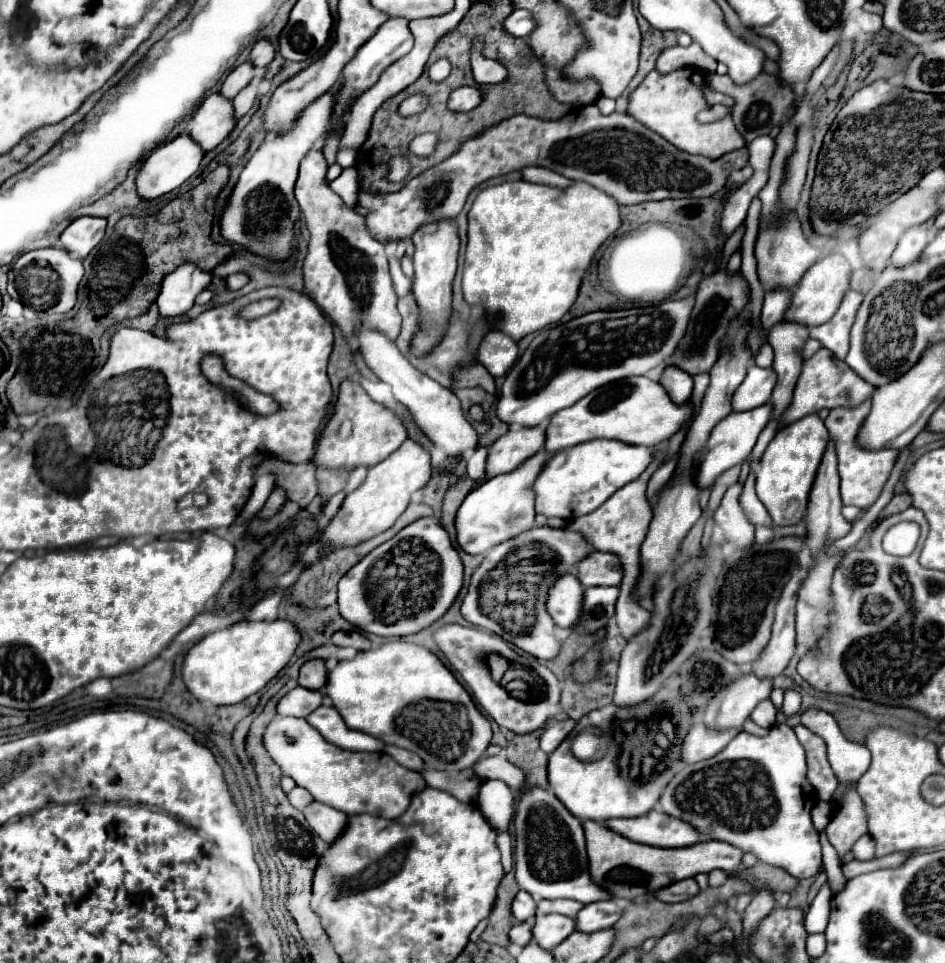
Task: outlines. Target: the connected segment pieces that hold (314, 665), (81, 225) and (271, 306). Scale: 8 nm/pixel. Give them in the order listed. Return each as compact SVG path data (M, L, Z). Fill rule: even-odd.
M311 659L307 661L299 671L299 685L311 691L323 689L327 683L327 669L323 659Z
M79 217L75 219L63 233L61 233L61 245L71 255L85 259L89 251L103 239L105 235L105 219L99 217Z
M263 299L263 301L251 303L249 307L245 307L245 309L241 311L240 315L243 315L247 320L252 320L271 313L271 311L275 311L275 309L277 309L277 305L279 305L279 301L277 301L277 299Z

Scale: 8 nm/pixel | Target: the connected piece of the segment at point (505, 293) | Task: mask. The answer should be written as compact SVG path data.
M505 181L501 185L485 187L475 197L469 211L469 243L463 269L465 301L469 305L481 305L489 315L501 313L503 321L495 321L495 327L515 341L523 339L527 333L541 331L543 327L557 323L571 309L593 255L621 223L619 203L605 191L583 181L573 181L573 185L565 189L529 181Z

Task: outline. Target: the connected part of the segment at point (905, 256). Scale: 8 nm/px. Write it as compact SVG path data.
M913 227L913 229L905 231L905 235L901 237L901 241L891 257L891 263L895 267L903 267L903 265L911 263L915 257L919 257L923 253L927 243L929 243L929 237L923 227Z

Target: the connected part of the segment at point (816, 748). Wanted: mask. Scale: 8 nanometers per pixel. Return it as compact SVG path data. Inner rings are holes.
M803 725L795 727L795 735L807 751L807 779L809 779L809 783L815 787L821 801L831 801L831 795L839 783L835 779L835 773L833 773L829 761L827 761L825 741L821 737L813 735Z

